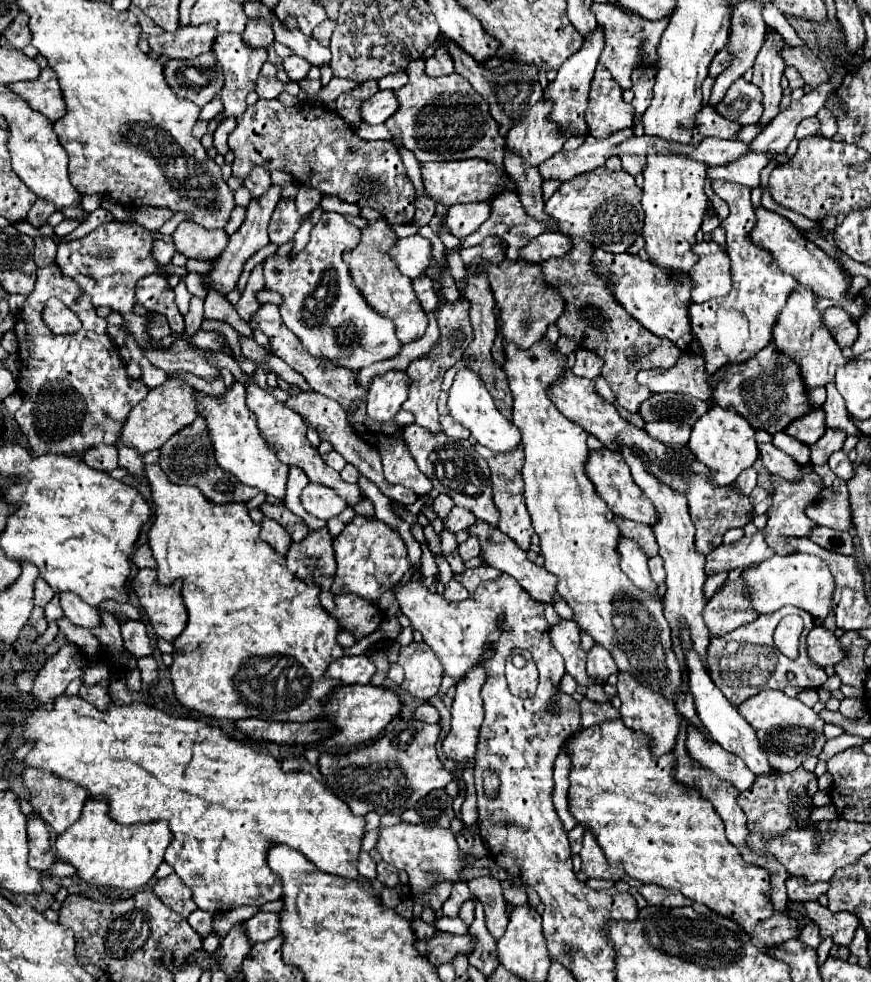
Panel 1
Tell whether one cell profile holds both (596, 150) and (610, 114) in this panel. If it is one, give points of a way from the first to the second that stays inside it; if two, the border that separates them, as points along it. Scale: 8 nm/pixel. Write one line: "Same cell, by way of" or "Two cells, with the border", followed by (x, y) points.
Two cells, with the border (588, 136), (593, 136), (597, 139), (603, 140), (604, 138), (610, 137), (612, 134), (617, 133), (617, 131), (628, 129), (629, 127), (633, 126)

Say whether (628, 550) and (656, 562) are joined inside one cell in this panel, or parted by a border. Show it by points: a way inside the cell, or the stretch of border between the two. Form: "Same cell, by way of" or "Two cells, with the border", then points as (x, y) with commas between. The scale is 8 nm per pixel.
Two cells, with the border (650, 558), (648, 560), (650, 576), (651, 579), (658, 585)

